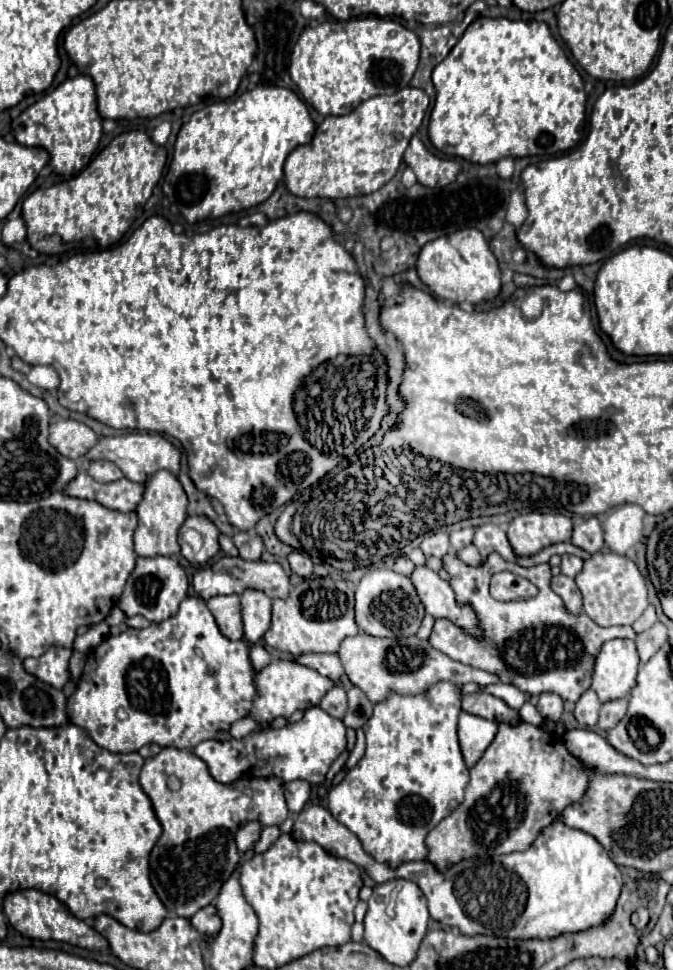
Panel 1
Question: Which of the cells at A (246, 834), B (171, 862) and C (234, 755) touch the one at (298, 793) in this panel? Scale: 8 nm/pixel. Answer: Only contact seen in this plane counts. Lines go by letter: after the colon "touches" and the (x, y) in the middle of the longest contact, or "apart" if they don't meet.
A: apart
B: touches (285, 798)
C: touches (300, 779)

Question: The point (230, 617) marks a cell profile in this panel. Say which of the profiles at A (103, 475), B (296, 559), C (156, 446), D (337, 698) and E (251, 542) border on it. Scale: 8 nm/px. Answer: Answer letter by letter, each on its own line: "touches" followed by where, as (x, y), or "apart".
A: apart
B: apart
C: apart
D: apart
E: apart

